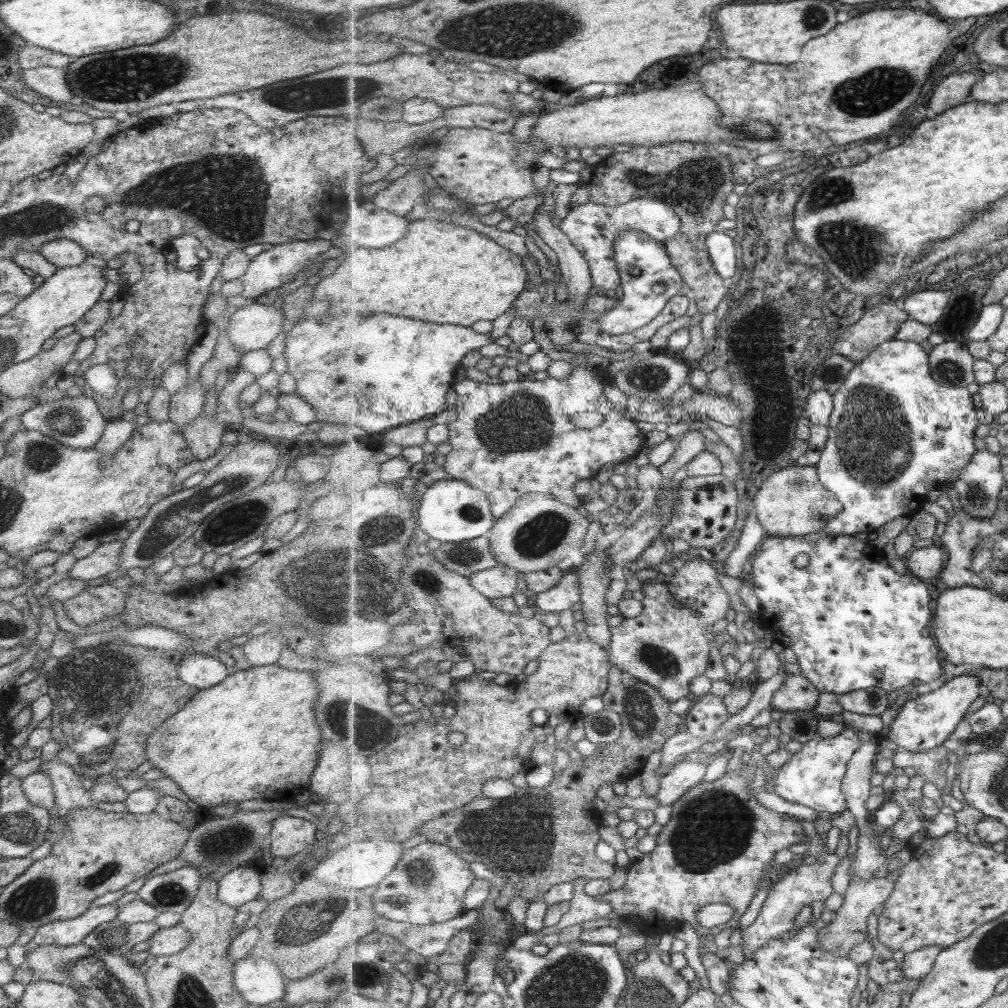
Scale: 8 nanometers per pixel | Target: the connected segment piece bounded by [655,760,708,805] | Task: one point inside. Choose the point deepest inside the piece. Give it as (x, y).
(687, 775)

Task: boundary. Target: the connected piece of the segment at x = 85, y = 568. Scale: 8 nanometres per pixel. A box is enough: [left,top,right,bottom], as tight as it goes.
[68,540,122,581]

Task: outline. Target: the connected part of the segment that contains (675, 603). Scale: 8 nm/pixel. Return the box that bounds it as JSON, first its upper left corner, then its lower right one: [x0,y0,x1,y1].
[609,559,734,702]

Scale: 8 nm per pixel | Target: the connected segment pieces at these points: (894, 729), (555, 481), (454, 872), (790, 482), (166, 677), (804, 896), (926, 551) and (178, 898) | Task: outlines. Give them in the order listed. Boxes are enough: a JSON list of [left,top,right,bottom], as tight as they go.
[[884,674,982,752],[445,352,647,514],[367,841,476,925],[753,464,845,537],[45,641,199,778],[741,853,842,960],[907,545,946,578],[137,865,202,912]]

